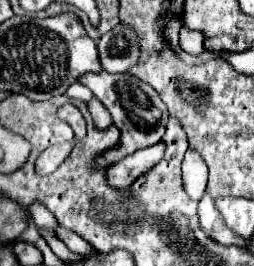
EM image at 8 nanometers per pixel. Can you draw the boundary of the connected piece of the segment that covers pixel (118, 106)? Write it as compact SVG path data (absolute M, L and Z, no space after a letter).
M101 72L99 76L83 76L81 82L87 88L91 88L91 92L107 106L107 110L113 114L113 124L121 130L119 148L115 148L115 152L107 152L107 156L103 156L103 160L99 160L97 168L111 166L119 158L123 158L139 148L153 146L163 138L163 134L167 130L167 122L169 122L169 112L161 100L161 96L149 84L135 78L133 74L109 74L109 72Z

